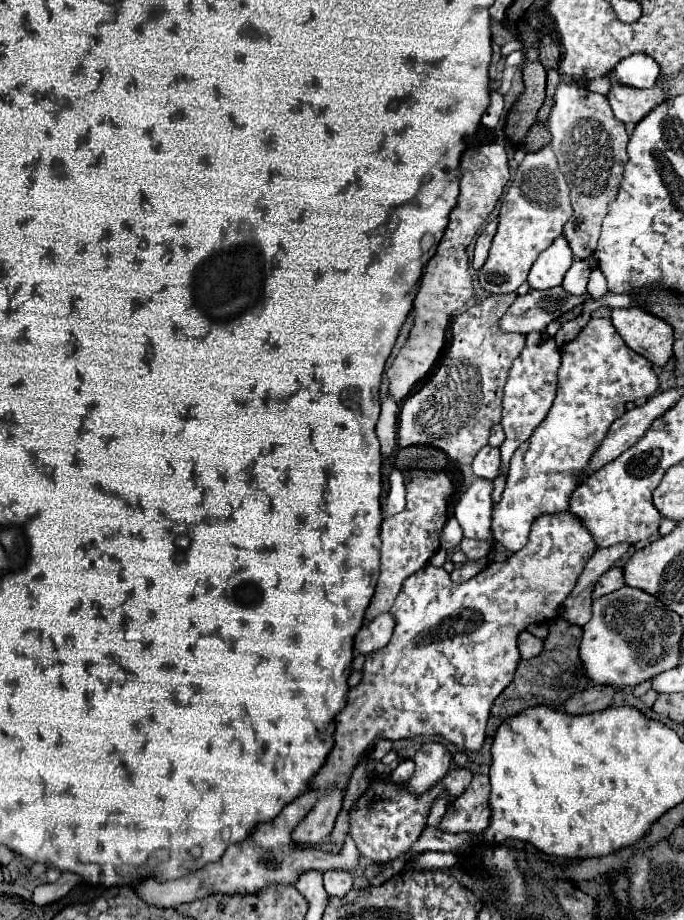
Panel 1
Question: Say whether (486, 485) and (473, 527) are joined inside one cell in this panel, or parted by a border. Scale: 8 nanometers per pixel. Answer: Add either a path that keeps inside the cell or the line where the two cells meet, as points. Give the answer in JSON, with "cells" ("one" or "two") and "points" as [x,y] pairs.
{"cells":"one","points":[[476,488],[469,504]]}

